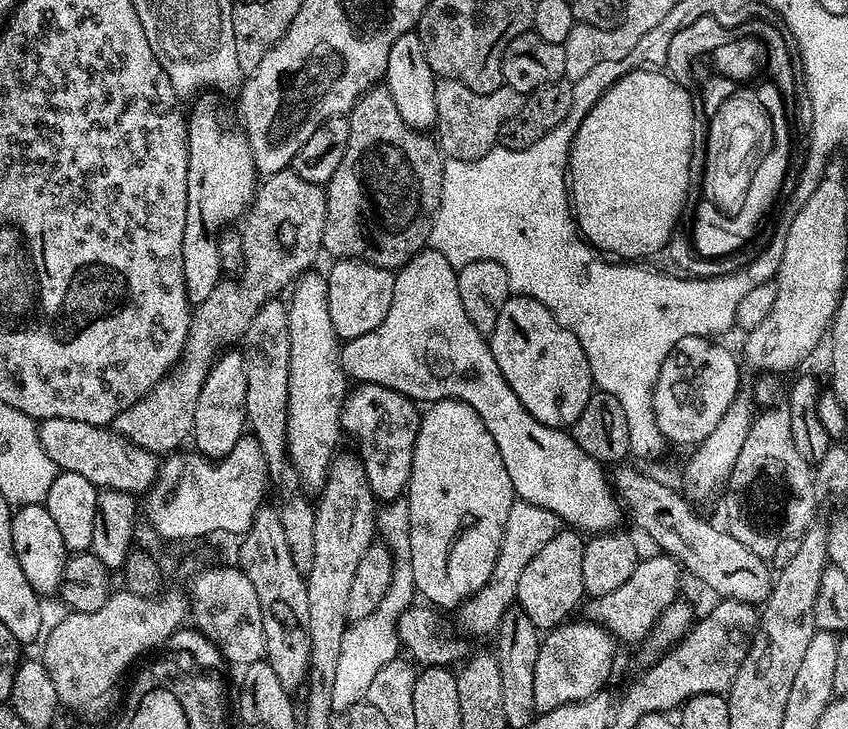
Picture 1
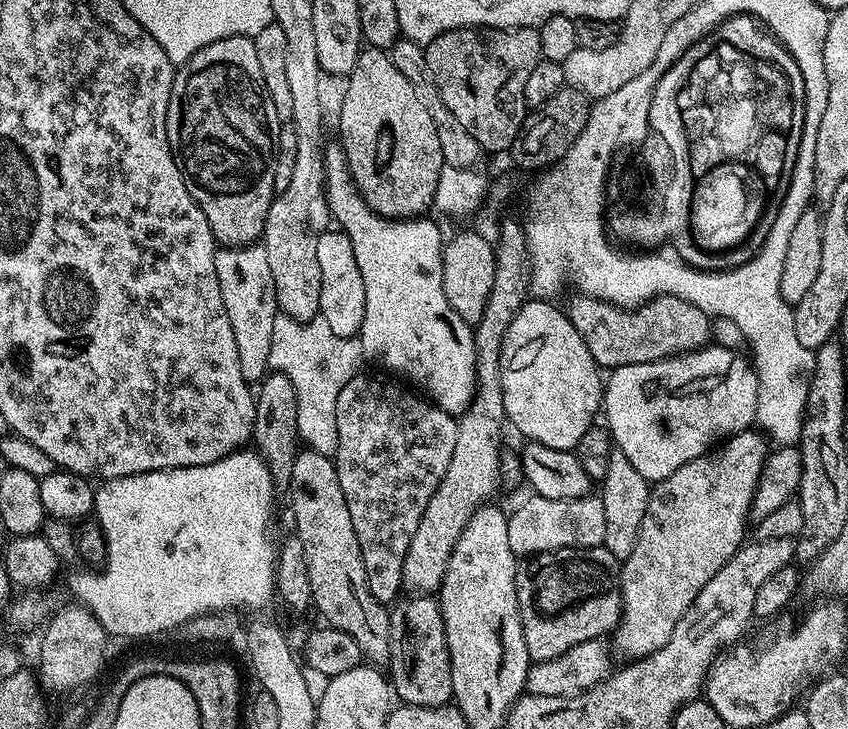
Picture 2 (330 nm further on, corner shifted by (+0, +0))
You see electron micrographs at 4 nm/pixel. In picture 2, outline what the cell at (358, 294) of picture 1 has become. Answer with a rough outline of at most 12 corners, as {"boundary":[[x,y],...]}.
{"boundary":[[343,230],[318,238],[320,315],[355,337],[366,286]]}

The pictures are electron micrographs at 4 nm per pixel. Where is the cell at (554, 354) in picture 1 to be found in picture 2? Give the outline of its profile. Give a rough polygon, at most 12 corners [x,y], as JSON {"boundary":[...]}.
{"boundary":[[525,299],[500,350],[507,423],[575,449],[601,369],[567,315]]}

